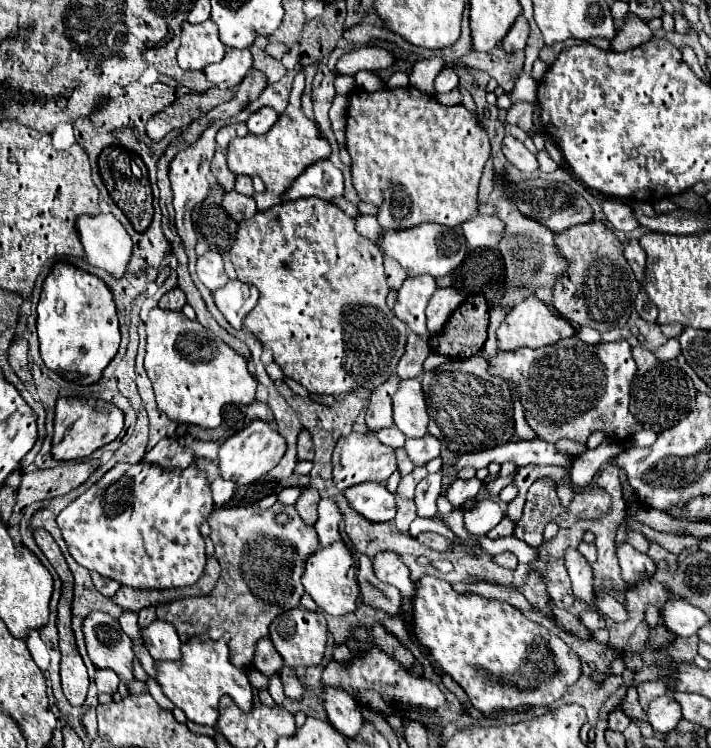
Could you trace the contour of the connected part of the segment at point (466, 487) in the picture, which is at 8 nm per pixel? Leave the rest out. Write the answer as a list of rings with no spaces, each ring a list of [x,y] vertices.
[[[471,478],[471,480],[455,480],[449,488],[447,488],[447,500],[453,504],[453,506],[461,506],[467,498],[473,498],[477,496],[477,492],[481,490],[483,482],[479,478]]]

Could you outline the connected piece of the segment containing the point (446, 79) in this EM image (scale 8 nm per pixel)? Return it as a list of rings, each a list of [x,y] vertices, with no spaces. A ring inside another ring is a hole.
[[[439,72],[439,76],[435,78],[435,94],[449,92],[457,88],[457,84],[459,84],[459,78],[455,76],[455,72]]]

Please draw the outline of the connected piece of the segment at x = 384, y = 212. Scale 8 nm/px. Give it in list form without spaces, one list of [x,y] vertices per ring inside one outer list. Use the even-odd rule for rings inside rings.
[[[410,86],[379,92],[351,92],[347,108],[347,150],[351,154],[353,186],[363,202],[379,208],[377,220],[383,228],[413,228],[421,222],[459,226],[477,212],[477,188],[483,166],[489,160],[489,138],[479,116],[463,104],[445,106],[435,96]]]

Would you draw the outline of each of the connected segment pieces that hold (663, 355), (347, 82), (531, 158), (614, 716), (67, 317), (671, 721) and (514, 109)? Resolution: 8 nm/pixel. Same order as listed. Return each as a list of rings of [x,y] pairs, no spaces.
[[[671,338],[671,340],[667,340],[667,344],[659,346],[653,354],[657,356],[657,360],[673,360],[681,354],[681,344],[677,338]]]
[[[338,75],[335,79],[336,94],[347,95],[356,87],[355,78],[351,76]]]
[[[505,136],[505,138],[503,138],[503,154],[507,156],[507,160],[509,160],[513,166],[517,166],[517,168],[523,170],[523,172],[537,172],[537,168],[539,168],[535,154],[531,154],[531,152],[523,146],[523,142],[519,142],[519,140],[513,138],[513,136]]]
[[[613,710],[613,712],[609,714],[609,728],[611,728],[611,730],[623,732],[629,724],[631,724],[631,720],[629,720],[621,710]]]
[[[57,262],[43,282],[41,300],[37,304],[37,314],[39,314],[37,316],[37,334],[39,334],[41,358],[43,358],[45,366],[69,382],[77,382],[77,384],[97,382],[101,378],[101,372],[107,368],[107,364],[117,354],[119,340],[121,340],[117,308],[115,308],[113,294],[107,288],[107,284],[99,276],[83,272],[69,262]]]
[[[663,694],[663,696],[655,698],[649,704],[647,716],[649,716],[649,722],[651,722],[655,732],[669,732],[669,730],[673,730],[679,724],[679,720],[683,718],[679,702],[673,696],[669,696],[669,694]]]
[[[515,104],[507,110],[507,122],[529,132],[533,126],[533,104]]]

